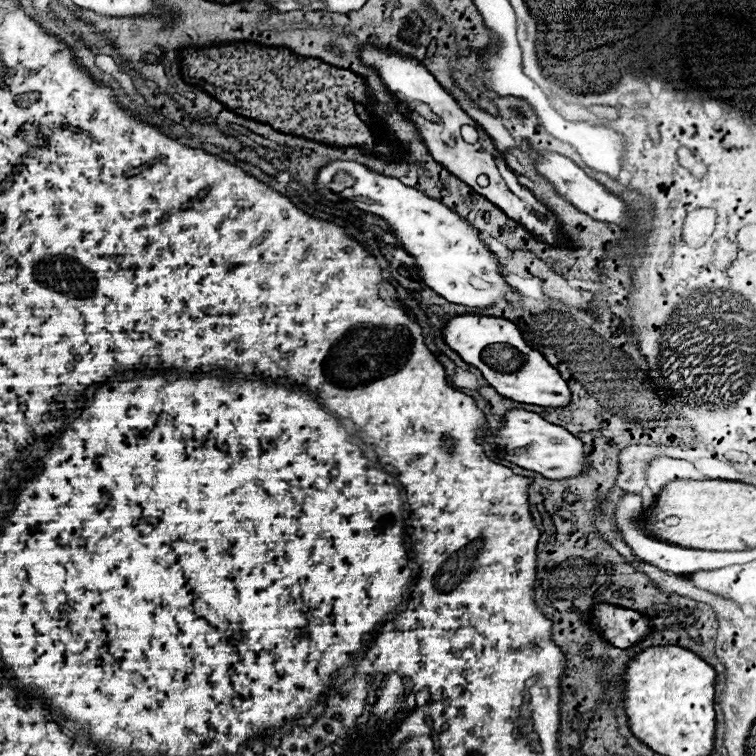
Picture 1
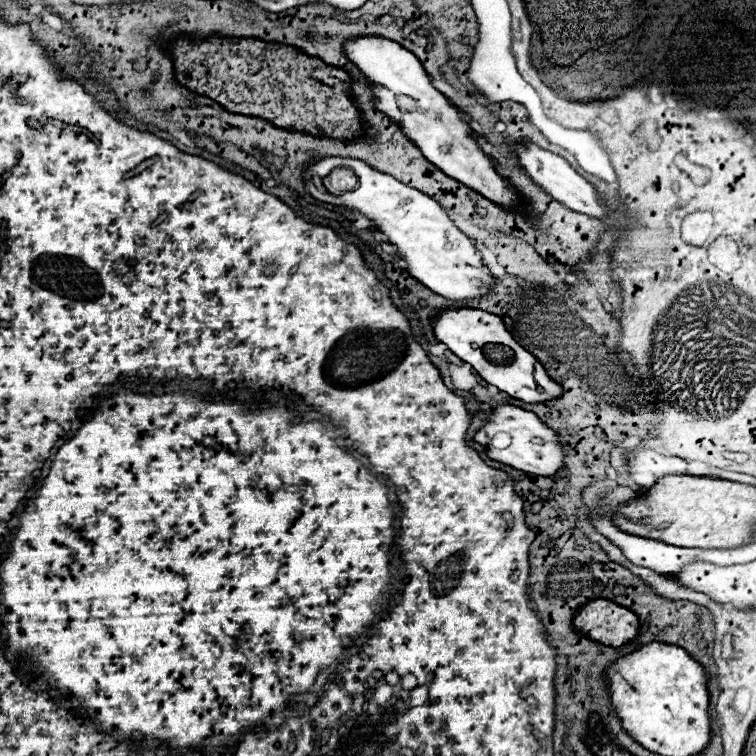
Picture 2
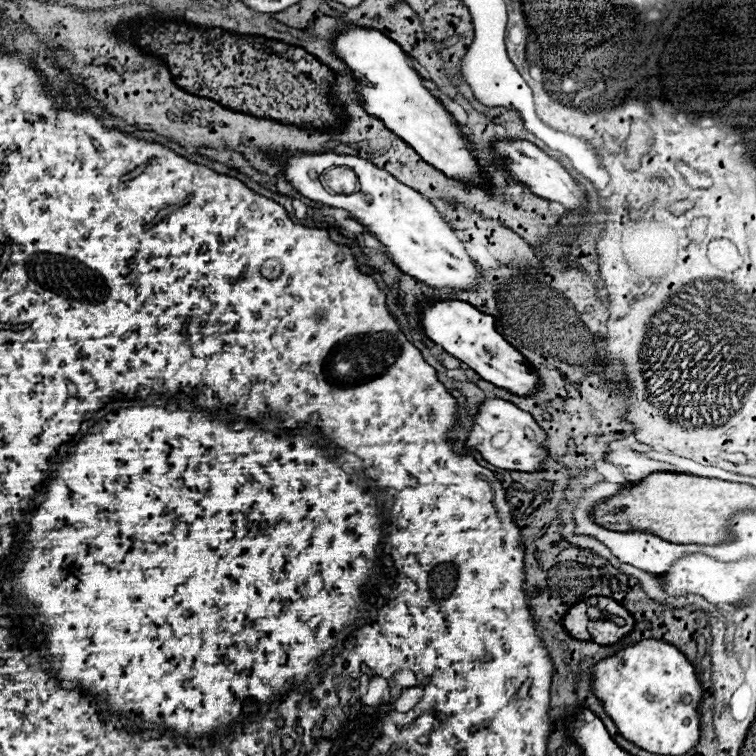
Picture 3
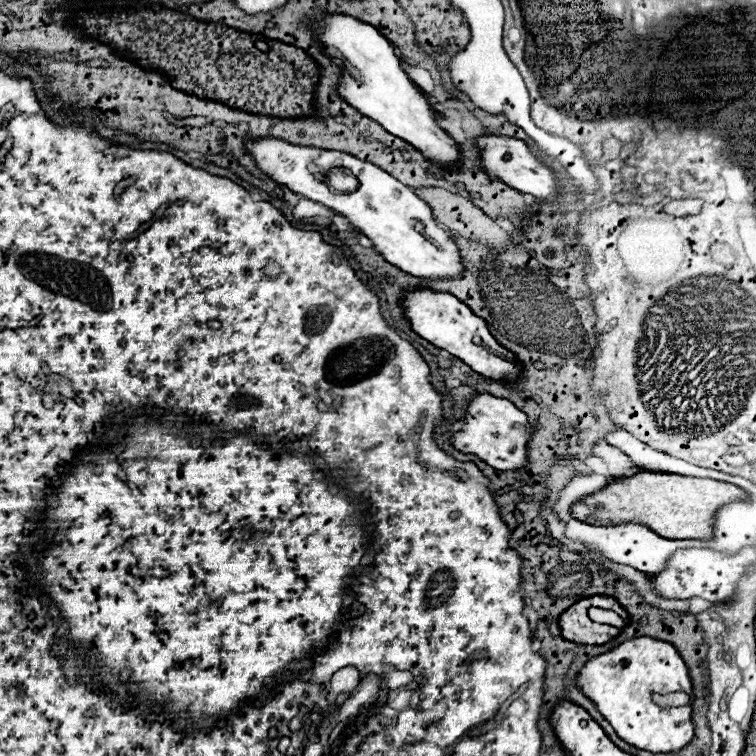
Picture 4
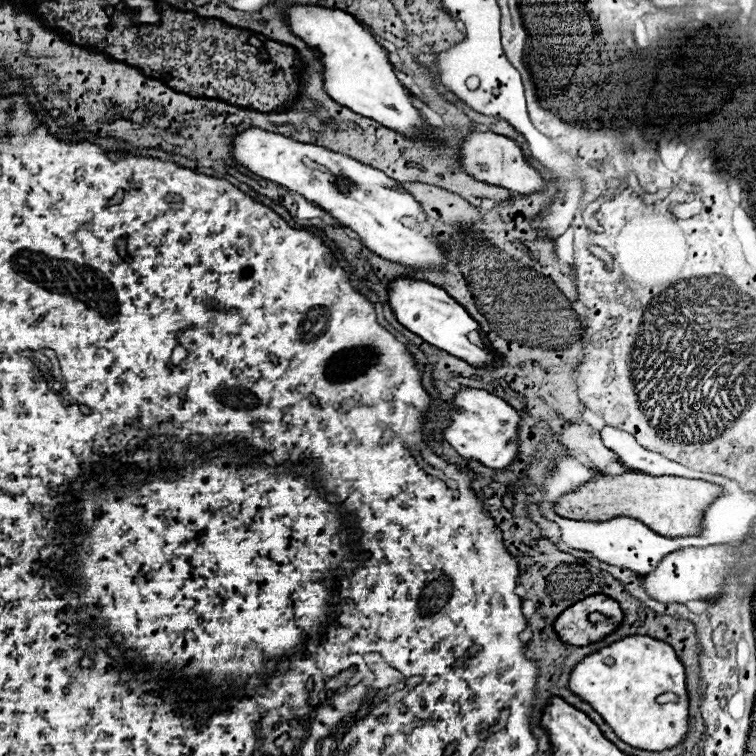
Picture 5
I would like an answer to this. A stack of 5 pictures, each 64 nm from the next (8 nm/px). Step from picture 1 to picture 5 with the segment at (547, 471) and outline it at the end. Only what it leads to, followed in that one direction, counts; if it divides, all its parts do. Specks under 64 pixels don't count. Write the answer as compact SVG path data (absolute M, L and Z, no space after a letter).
M462 388L456 396L456 404L460 412L452 414L452 424L444 430L444 436L460 456L474 458L480 464L496 470L518 460L518 428L522 418L508 402L486 390Z

